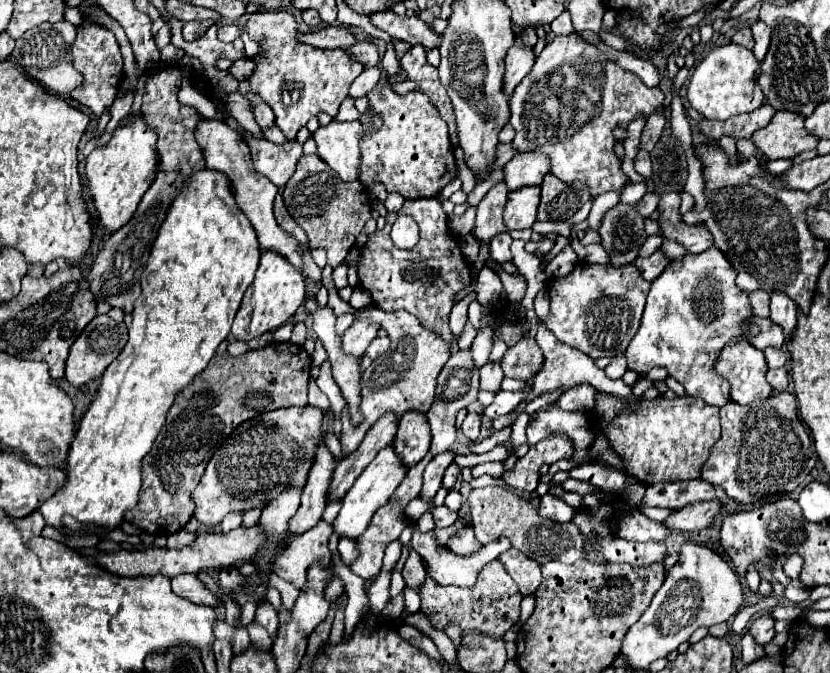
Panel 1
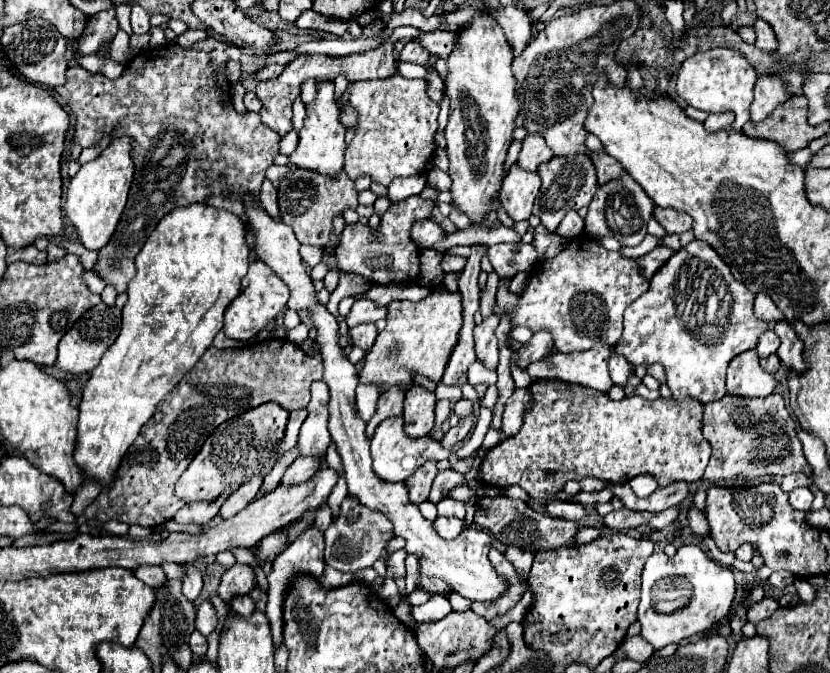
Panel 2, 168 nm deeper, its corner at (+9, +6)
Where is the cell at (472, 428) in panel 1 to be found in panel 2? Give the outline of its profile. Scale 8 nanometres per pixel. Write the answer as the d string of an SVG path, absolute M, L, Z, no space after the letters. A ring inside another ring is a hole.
M461 399L461 401L457 401L457 403L453 405L453 413L455 413L459 419L467 417L467 415L473 413L473 403L471 403L469 399Z

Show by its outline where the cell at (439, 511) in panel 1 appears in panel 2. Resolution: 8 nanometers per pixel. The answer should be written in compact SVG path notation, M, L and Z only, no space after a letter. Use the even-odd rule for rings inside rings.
M445 497L437 503L437 511L443 517L461 517L461 519L465 519L465 503L449 499L449 497Z

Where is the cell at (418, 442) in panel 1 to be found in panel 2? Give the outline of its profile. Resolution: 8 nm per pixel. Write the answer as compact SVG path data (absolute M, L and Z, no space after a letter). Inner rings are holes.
M413 385L409 393L405 395L403 405L403 419L405 419L405 433L409 437L425 437L433 429L433 407L435 407L435 395L425 391L419 385Z

